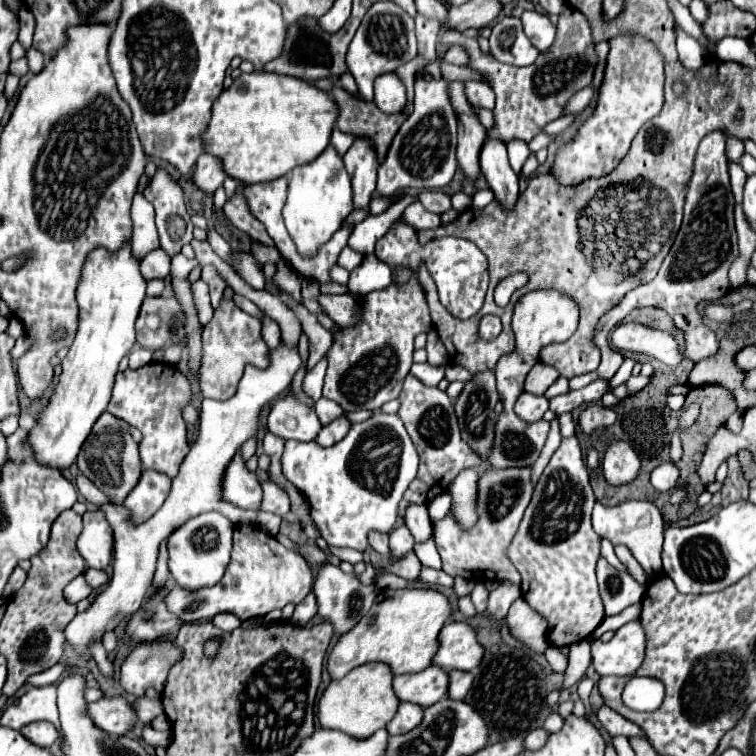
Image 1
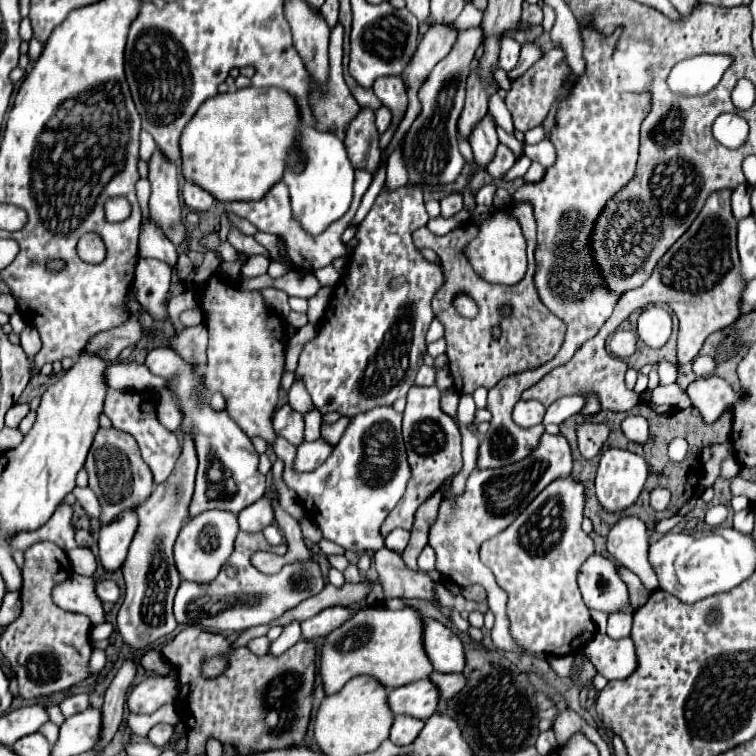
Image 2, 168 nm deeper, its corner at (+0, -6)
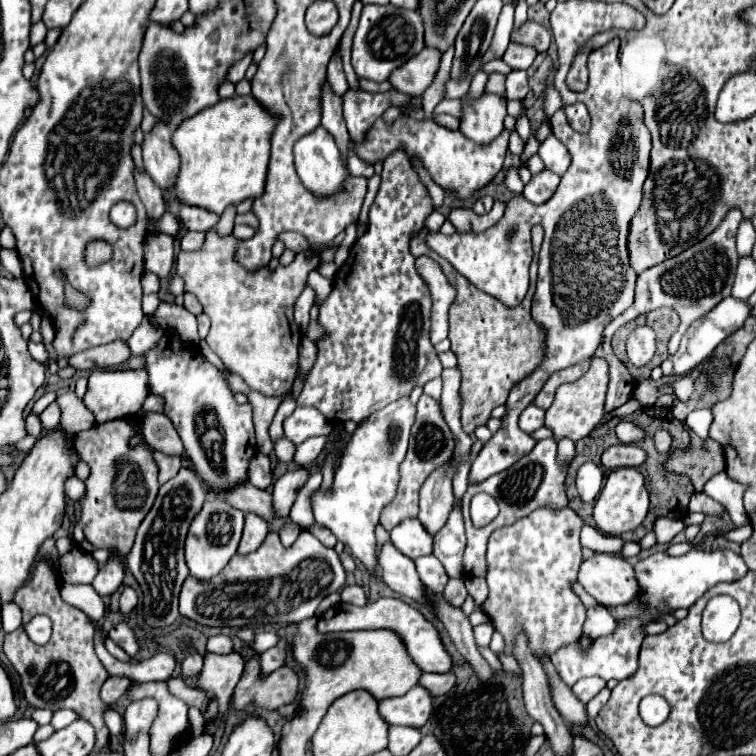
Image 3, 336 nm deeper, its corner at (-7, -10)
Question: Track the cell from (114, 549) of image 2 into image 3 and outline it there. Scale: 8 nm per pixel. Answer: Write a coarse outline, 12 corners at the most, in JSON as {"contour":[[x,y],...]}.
{"contour":[[110,551],[92,587],[112,595],[124,581],[124,557]]}

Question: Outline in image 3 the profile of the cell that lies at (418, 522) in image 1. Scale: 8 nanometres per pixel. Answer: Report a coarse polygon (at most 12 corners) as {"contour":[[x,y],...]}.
{"contour":[[434,555],[416,559],[420,581],[436,593],[448,575]]}

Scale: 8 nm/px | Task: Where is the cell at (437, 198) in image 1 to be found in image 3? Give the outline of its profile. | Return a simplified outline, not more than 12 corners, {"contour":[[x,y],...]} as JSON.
{"contour":[[494,201],[486,215],[470,207],[456,207],[448,219],[458,231],[484,231],[506,211]]}

